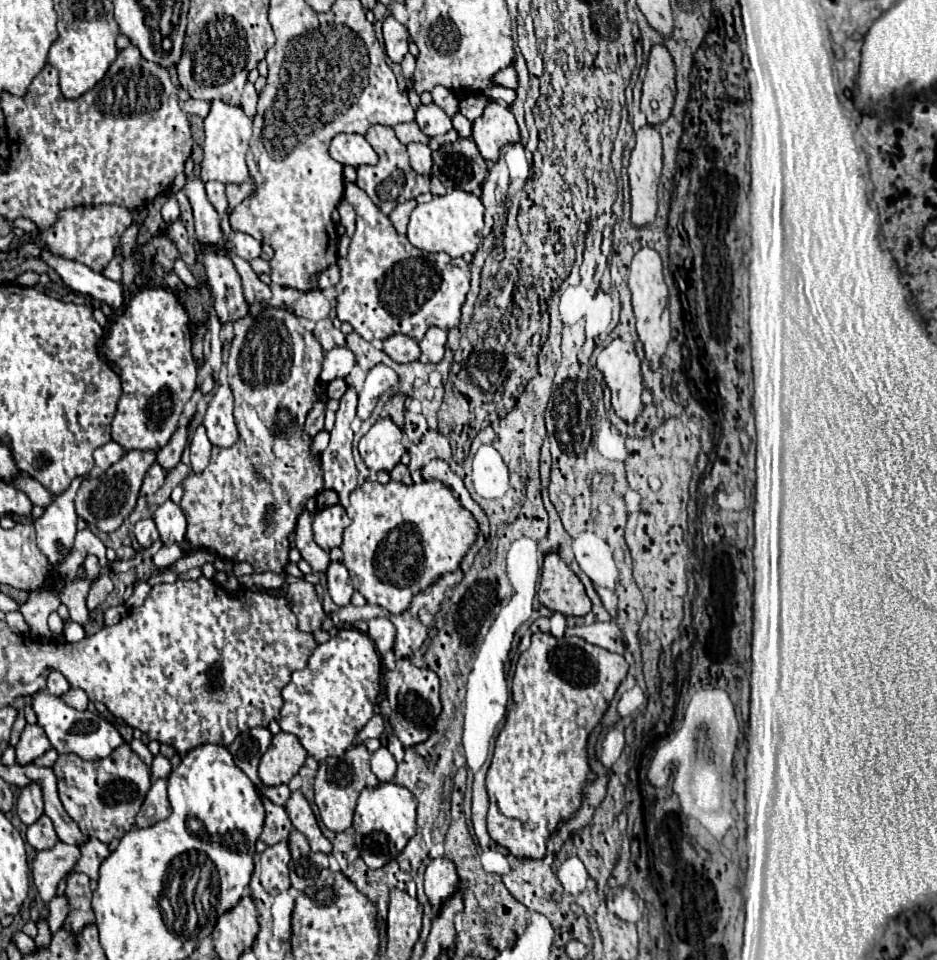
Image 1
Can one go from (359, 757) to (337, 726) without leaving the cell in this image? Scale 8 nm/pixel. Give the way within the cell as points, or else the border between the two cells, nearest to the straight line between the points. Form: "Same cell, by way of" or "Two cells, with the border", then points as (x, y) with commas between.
Two cells, with the border (319, 762), (324, 761), (328, 757), (340, 758), (355, 744)

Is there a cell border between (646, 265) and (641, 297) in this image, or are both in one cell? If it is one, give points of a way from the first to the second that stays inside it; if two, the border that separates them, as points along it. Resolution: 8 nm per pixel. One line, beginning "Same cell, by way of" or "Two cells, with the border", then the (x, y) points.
Same cell, by way of (643, 282)

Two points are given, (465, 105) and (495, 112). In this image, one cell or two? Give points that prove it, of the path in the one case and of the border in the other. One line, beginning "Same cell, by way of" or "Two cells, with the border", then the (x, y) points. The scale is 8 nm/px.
Two cells, with the border (472, 124), (484, 113), (484, 109), (489, 103), (493, 102)

